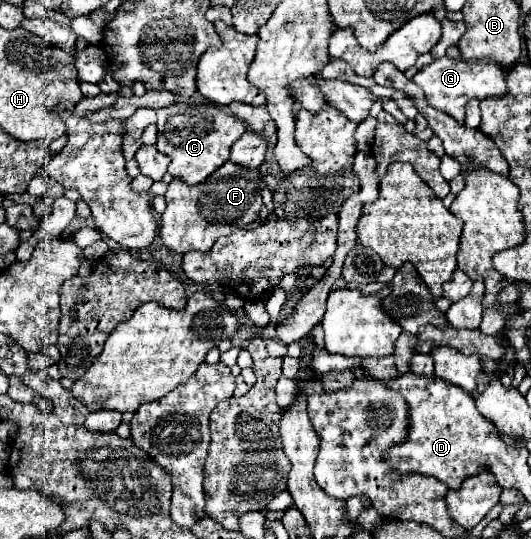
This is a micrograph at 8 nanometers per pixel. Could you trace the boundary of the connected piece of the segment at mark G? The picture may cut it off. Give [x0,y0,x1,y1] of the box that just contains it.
[412,56,508,124]

